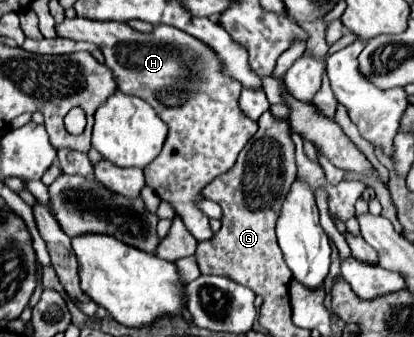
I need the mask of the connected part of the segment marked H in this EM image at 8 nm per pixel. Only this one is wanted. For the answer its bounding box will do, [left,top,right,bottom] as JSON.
[57,18,257,242]

